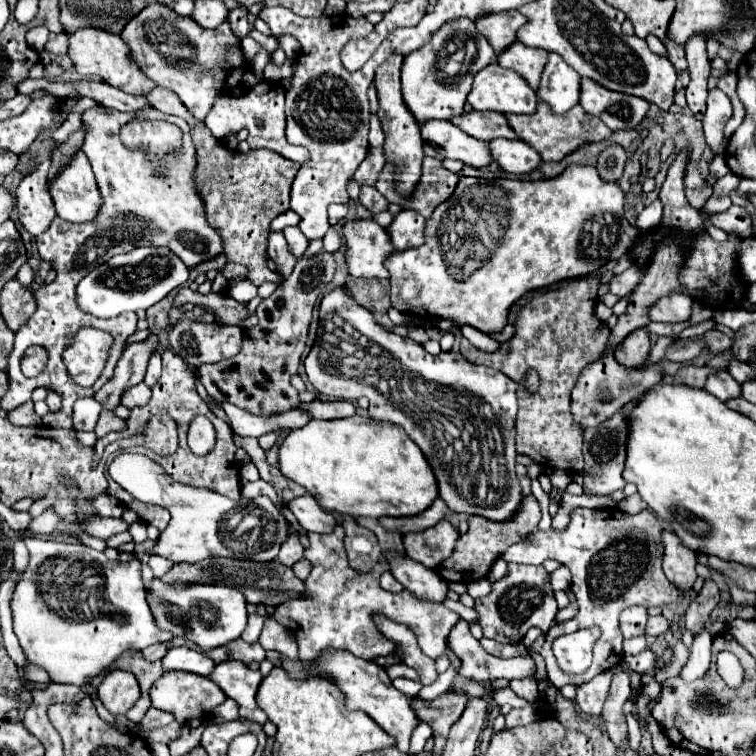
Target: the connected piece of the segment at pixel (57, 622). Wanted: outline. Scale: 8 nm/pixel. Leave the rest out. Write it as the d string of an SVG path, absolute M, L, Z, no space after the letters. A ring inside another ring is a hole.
M25 535L29 549L29 565L15 587L11 609L13 609L13 631L19 637L21 649L31 663L45 669L57 683L83 685L87 679L99 675L127 649L145 649L153 643L171 639L169 633L159 631L153 623L151 609L145 601L145 587L141 579L141 561L99 561L97 551L79 541L51 541Z

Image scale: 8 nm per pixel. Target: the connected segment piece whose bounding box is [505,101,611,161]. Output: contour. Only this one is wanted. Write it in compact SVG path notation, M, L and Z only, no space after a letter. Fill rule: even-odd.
M539 101L537 111L533 115L505 115L505 119L509 127L513 127L517 137L527 145L531 145L541 155L543 161L559 161L567 153L575 151L579 145L589 141L603 141L611 135L611 129L601 119L587 115L581 105L575 105L565 115L553 115L549 105Z

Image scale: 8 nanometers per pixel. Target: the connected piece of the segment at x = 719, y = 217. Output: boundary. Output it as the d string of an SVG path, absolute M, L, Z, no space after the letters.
M731 205L723 213L709 215L709 221L727 233L735 233L739 237L751 237L751 215L737 205Z

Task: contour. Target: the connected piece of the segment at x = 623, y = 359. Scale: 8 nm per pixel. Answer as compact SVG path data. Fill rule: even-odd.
M641 327L641 331L627 335L615 351L615 359L625 367L641 367L651 351L651 335L647 327Z

